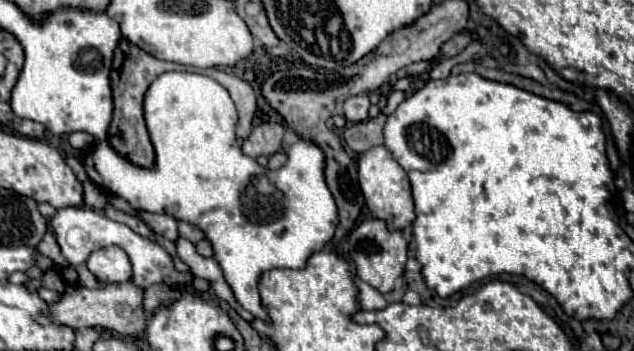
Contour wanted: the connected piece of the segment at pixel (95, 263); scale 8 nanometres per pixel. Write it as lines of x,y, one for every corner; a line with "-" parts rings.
104,247
98,249
90,255
88,259
88,269
102,281
106,283
122,283
132,279
132,267
130,267
130,259
126,255
126,251
122,247

